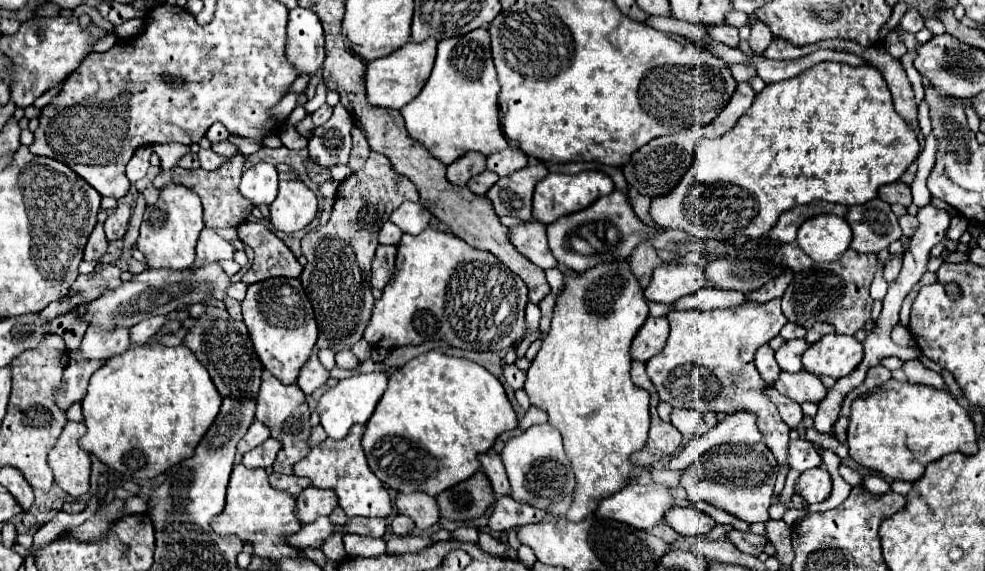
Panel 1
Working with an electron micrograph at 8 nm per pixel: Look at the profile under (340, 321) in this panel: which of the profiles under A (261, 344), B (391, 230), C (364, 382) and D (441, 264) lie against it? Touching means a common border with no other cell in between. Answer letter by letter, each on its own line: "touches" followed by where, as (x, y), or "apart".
A: touches (313, 311)
B: touches (380, 230)
C: apart
D: touches (369, 319)

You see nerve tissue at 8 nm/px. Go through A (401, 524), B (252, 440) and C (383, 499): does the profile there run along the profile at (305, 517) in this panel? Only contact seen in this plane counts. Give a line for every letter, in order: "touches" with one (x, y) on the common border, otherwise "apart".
A: apart
B: apart
C: touches (327, 489)

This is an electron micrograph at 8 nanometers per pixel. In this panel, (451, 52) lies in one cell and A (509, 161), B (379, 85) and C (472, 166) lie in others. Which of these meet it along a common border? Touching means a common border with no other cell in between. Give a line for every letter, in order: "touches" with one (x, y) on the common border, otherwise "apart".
A: touches (498, 151)
B: touches (427, 79)
C: touches (465, 153)

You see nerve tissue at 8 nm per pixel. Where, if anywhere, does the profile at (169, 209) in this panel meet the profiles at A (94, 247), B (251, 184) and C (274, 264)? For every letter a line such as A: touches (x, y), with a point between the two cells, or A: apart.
A: apart
B: apart
C: apart

